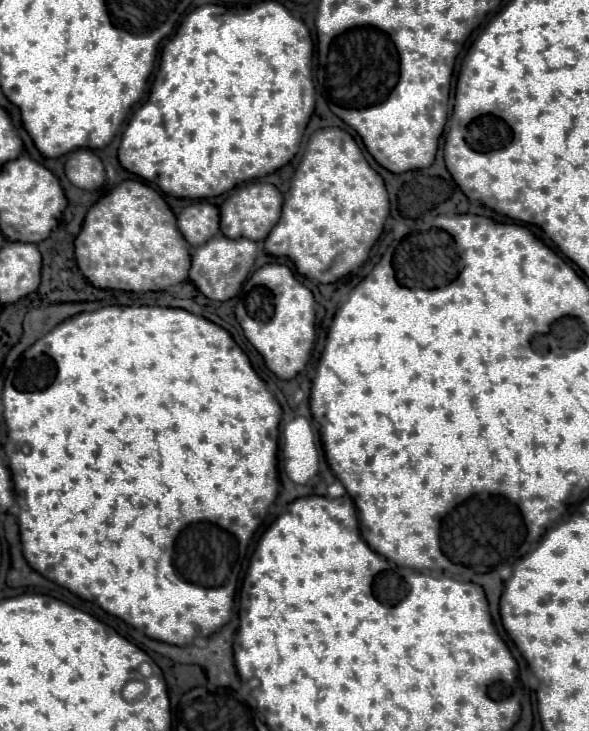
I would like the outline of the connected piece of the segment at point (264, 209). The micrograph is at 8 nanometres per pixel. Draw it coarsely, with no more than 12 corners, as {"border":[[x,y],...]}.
{"border":[[251,182],[221,204],[227,238],[261,242],[281,216],[273,184]]}

